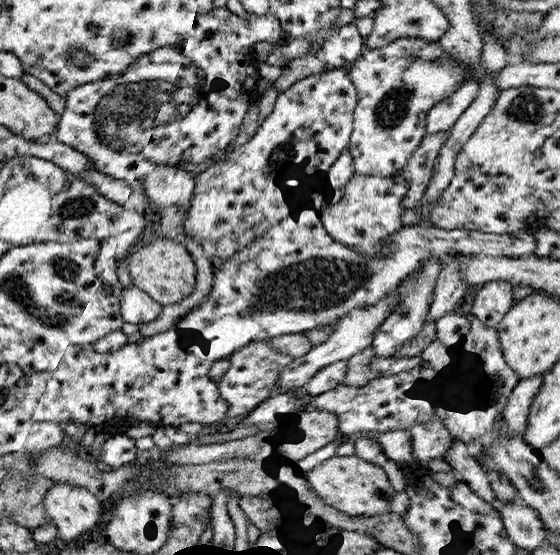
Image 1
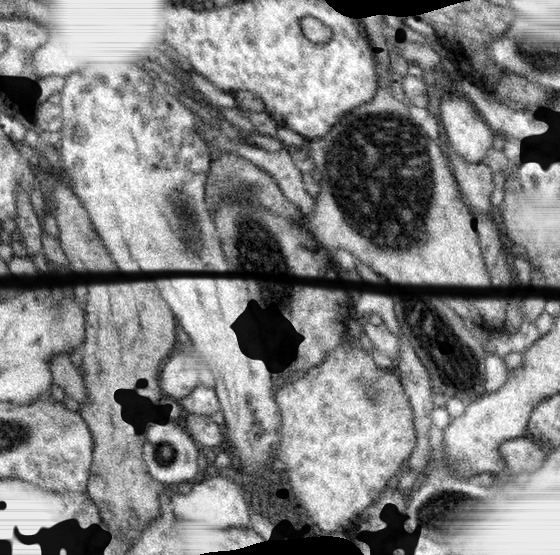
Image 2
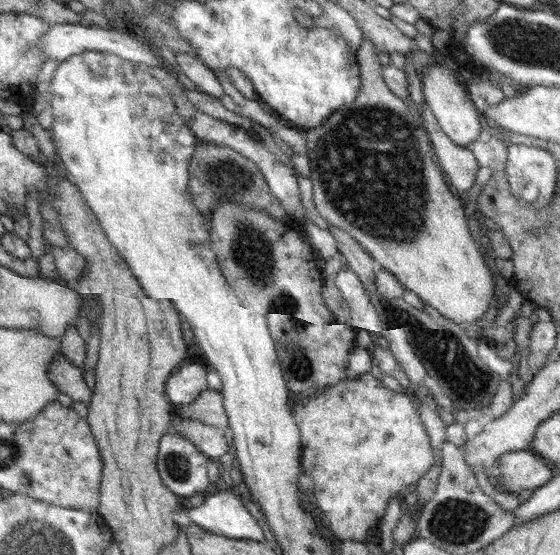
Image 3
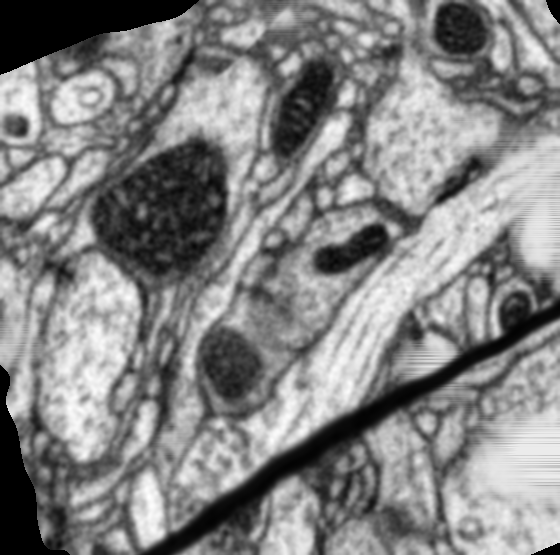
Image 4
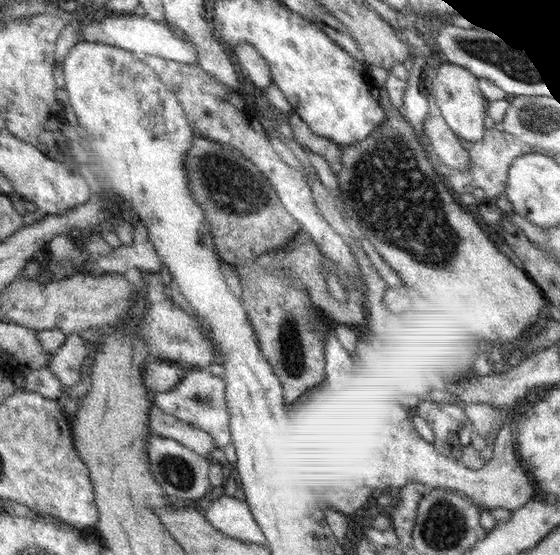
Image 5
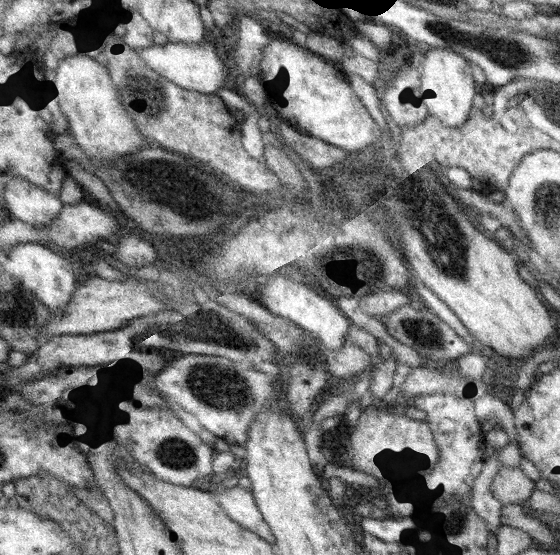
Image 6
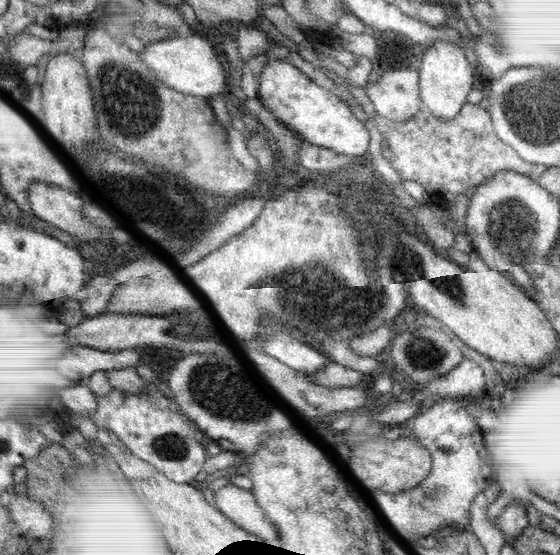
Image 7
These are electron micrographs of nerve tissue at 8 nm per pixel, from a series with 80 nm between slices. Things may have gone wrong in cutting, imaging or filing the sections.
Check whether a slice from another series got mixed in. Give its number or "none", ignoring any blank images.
1

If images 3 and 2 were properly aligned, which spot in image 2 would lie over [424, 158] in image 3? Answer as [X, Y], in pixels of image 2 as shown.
[435, 169]

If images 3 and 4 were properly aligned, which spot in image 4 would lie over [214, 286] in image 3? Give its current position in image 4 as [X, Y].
[335, 329]

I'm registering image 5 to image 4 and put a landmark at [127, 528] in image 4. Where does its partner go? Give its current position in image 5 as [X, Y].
[130, 14]

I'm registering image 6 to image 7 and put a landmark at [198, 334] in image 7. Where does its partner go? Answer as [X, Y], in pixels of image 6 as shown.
[188, 328]

